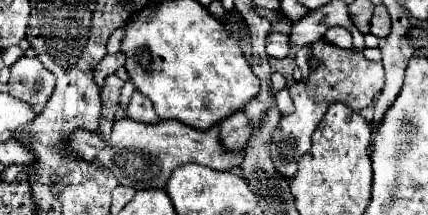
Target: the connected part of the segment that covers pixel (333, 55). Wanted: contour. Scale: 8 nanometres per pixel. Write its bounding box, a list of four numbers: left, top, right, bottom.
[270,39,384,179]

